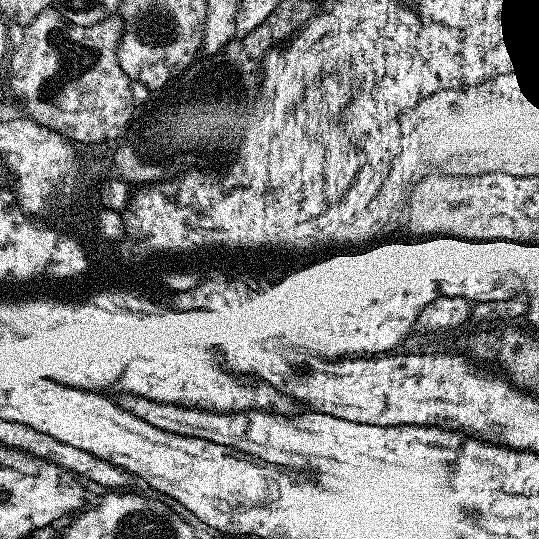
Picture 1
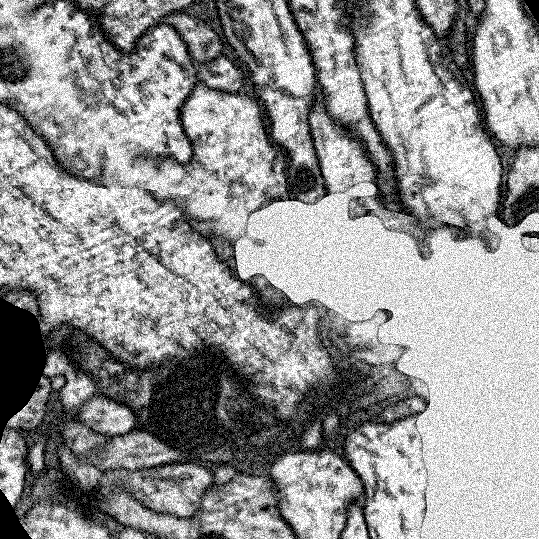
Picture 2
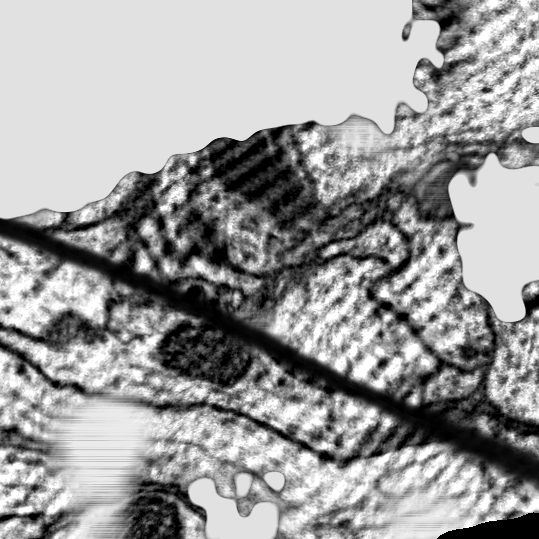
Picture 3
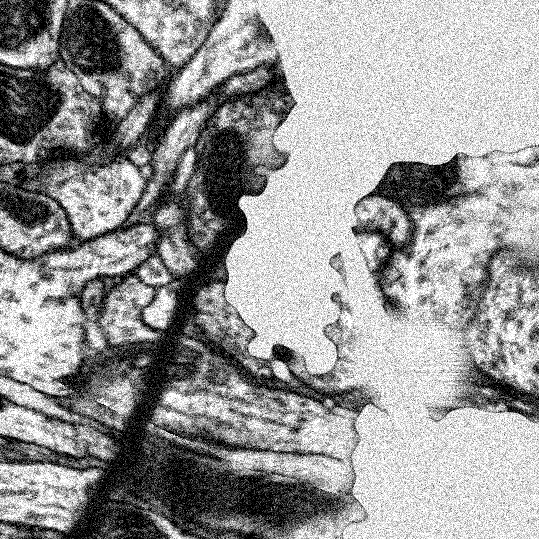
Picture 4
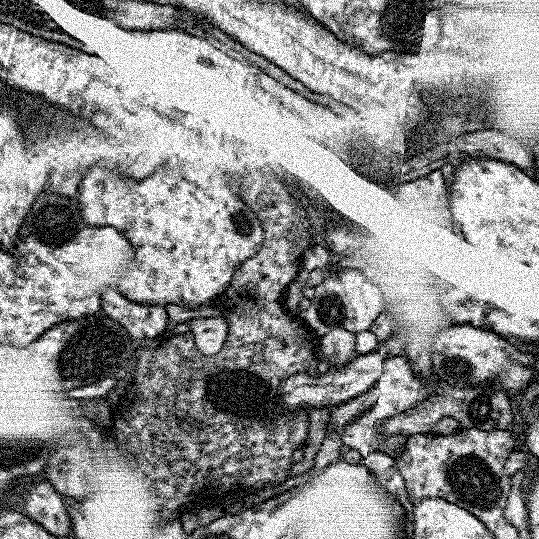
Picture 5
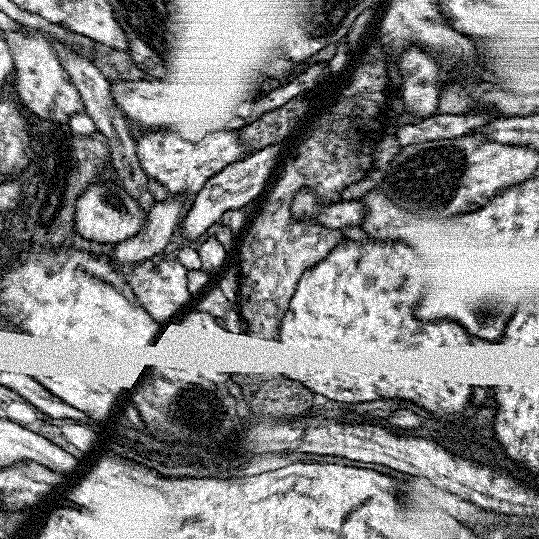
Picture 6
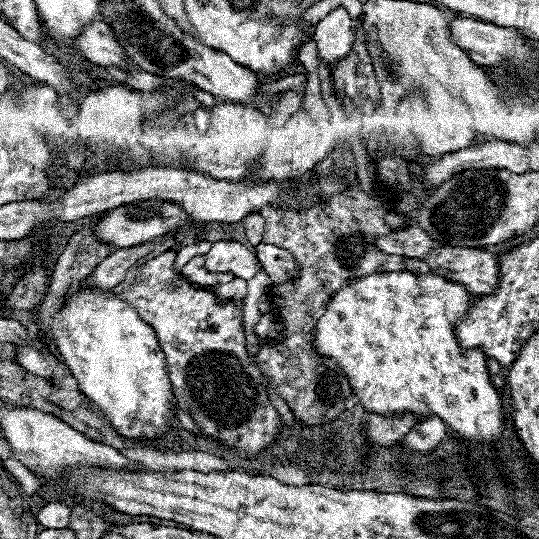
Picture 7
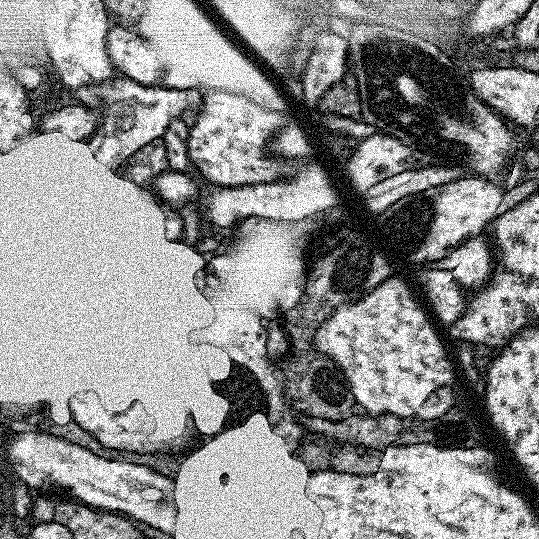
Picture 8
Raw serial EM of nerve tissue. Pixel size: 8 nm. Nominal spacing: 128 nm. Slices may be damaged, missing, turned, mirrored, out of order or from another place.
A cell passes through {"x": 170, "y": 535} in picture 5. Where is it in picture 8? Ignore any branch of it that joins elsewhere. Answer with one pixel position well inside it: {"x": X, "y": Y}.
{"x": 328, "y": 62}

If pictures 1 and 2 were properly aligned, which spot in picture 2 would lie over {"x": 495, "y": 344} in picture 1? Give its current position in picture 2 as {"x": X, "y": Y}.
{"x": 214, "y": 20}

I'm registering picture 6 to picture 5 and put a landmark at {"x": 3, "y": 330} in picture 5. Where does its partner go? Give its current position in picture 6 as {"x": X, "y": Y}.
{"x": 534, "y": 189}

